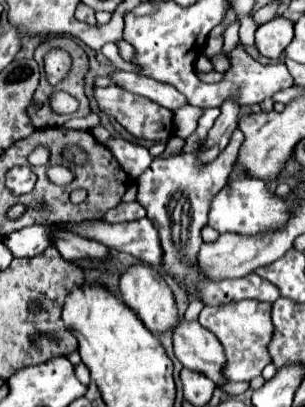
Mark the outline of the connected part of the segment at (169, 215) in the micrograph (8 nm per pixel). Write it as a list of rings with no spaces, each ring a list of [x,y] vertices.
[[[240,129],[232,133],[232,139],[228,147],[218,155],[214,163],[208,167],[196,167],[194,153],[180,155],[180,157],[160,157],[154,159],[148,171],[136,179],[138,183],[138,203],[146,209],[146,217],[156,225],[158,237],[160,237],[160,247],[162,247],[162,261],[160,267],[164,275],[170,279],[176,279],[178,283],[192,283],[198,291],[192,295],[194,299],[200,299],[204,305],[228,305],[240,299],[256,299],[256,301],[276,301],[280,293],[272,283],[260,279],[258,275],[246,275],[240,279],[210,279],[206,277],[200,267],[198,267],[198,251],[202,247],[202,235],[200,231],[208,223],[208,203],[216,191],[220,191],[230,173],[232,173],[232,163],[238,157],[238,149],[244,141],[244,135]]]

